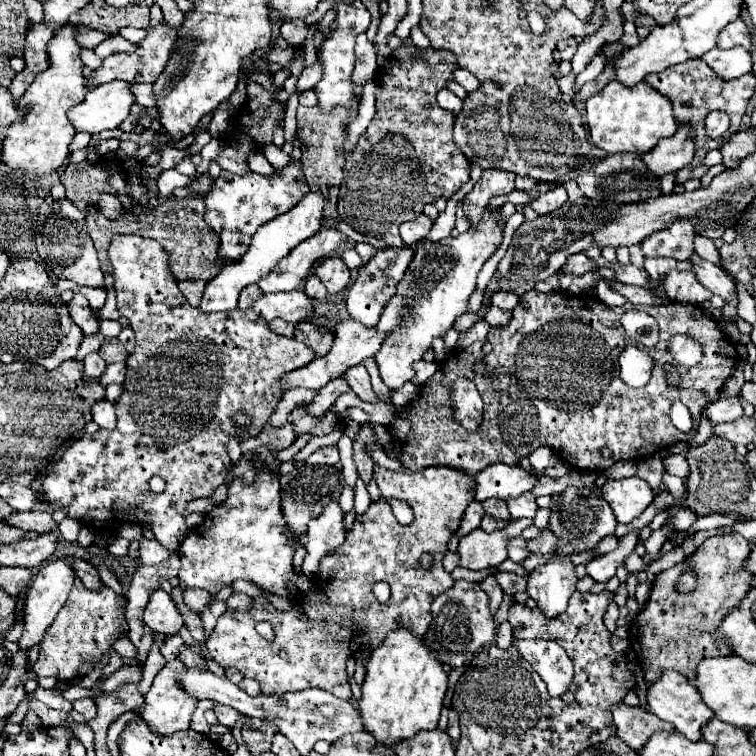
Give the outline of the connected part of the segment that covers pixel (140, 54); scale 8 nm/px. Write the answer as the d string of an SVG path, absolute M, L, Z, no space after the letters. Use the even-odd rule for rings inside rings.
M161 22L157 26L149 26L145 40L137 44L135 52L111 54L109 58L103 60L101 68L93 72L91 80L93 80L95 86L105 84L109 80L129 80L131 84L135 84L135 82L155 82L157 76L165 70L165 66L171 58L171 52L175 48L175 42L177 42L177 28L175 26L169 26L167 22Z

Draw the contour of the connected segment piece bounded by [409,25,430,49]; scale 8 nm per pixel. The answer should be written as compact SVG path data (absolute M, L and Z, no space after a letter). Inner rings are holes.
M418 25L412 28L409 38L417 47L421 49L426 49L430 46L429 38L423 34Z

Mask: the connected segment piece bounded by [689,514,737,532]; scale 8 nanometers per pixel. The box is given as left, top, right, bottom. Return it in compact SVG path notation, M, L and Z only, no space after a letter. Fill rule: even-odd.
M711 514L707 518L697 518L693 522L693 526L689 528L689 532L695 532L695 530L715 530L715 528L721 528L721 526L727 526L731 522L735 522L737 518L735 516L723 516L723 514Z

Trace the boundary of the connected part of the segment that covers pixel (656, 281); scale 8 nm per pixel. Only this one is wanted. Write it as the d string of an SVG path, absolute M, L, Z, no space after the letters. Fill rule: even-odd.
M645 260L645 270L649 275L649 282L652 284L651 292L667 299L667 294L661 288L661 280L669 270L679 270L679 272L691 272L695 266L691 262L679 262L679 260Z

